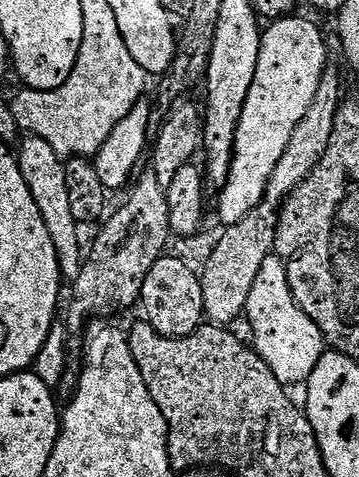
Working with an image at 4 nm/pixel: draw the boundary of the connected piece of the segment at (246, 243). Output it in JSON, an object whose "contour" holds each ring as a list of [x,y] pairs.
{"contour":[[[335,62],[328,63],[323,71],[321,86],[313,98],[313,106],[305,112],[305,118],[297,122],[293,134],[289,138],[289,146],[285,146],[285,154],[281,154],[281,162],[273,168],[273,174],[265,188],[261,202],[249,215],[241,218],[241,222],[226,225],[222,229],[223,237],[215,244],[207,265],[201,268],[201,279],[204,290],[204,310],[206,319],[216,326],[231,326],[235,319],[242,317],[247,311],[249,290],[253,290],[253,282],[257,282],[257,274],[261,274],[261,266],[265,258],[275,251],[275,228],[279,225],[279,211],[287,197],[291,196],[297,186],[301,186],[309,174],[325,158],[325,150],[329,150],[329,138],[333,138],[333,126],[337,122],[343,80],[339,77],[339,68]]]}

